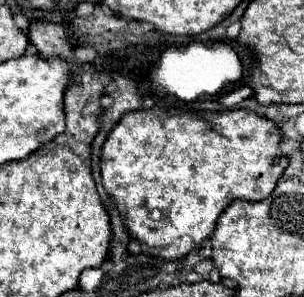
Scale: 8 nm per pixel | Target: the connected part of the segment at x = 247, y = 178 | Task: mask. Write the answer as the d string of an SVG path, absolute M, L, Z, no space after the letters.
M154 109L130 111L118 121L102 147L102 183L122 211L128 233L138 239L148 253L172 261L200 247L200 243L212 235L220 213L232 201L260 201L274 191L288 167L288 157L280 153L280 143L282 131L278 123L260 117L250 109L200 111L192 115L158 115Z

